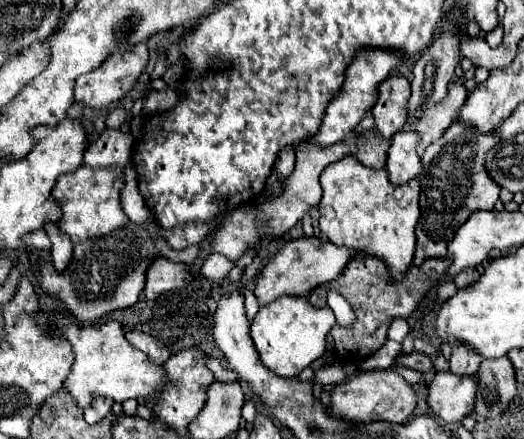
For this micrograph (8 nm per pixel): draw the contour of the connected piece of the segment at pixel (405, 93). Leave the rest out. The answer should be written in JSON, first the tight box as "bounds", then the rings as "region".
{"bounds":[372,76,410,138],"region":[[[392,76],[380,84],[380,98],[372,108],[376,130],[384,138],[392,138],[406,122],[410,100],[410,80],[404,76]]]}

